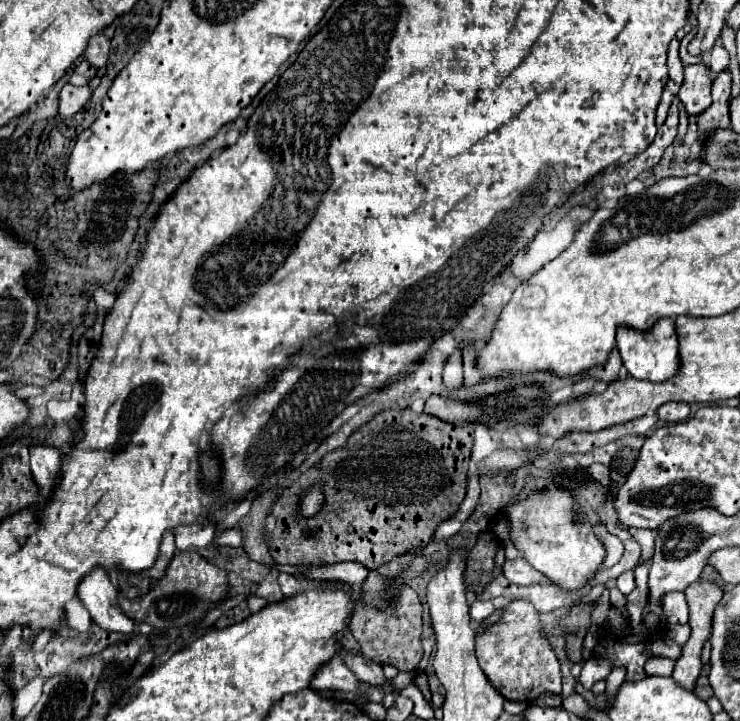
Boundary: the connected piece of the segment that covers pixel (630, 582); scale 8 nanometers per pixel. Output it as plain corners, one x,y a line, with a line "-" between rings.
628,570
628,572
620,574
620,576
618,576
618,580
616,580
616,586
618,586
618,590
620,590
622,594
630,594
630,592
636,588
634,572
632,572
632,570

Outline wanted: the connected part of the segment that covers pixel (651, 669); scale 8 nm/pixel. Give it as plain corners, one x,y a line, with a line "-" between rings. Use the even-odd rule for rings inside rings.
656,658
656,660
648,660
648,674
658,674
658,676
670,676
672,668
674,668
674,660
670,658

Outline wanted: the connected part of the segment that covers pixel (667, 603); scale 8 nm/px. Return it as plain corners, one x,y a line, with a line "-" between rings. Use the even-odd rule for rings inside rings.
684,592
667,593
662,598
662,610
666,614
666,618
674,624
686,624
688,622
688,604
686,604

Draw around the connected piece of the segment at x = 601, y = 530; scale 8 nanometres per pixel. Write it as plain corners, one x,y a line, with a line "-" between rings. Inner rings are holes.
596,524
596,526
594,526
594,532
596,532
596,536
600,538
600,542
602,542
604,548
606,548
606,560
604,560
606,568
614,566
614,564
622,558
622,552
624,552
622,542
620,542
616,536
610,536
610,534
606,532
604,524

